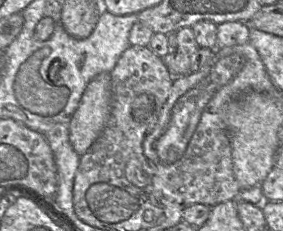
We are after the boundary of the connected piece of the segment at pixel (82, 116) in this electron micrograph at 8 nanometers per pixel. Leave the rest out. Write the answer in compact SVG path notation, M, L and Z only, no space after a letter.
M102 72L86 86L69 127L69 140L82 156L106 126L110 114L111 74Z

